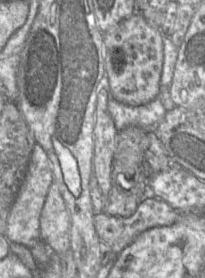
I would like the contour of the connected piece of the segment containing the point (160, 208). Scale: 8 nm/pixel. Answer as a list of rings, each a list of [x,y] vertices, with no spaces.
[[[143,197],[132,216],[122,218],[101,212],[94,216],[94,226],[99,239],[117,256],[144,231],[172,225],[179,218],[180,212],[164,200]]]

